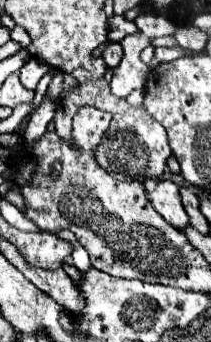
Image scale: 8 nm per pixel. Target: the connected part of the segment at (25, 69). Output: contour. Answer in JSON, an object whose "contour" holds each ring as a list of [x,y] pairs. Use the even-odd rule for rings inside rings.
{"contour":[[[29,59],[21,67],[21,83],[25,89],[35,89],[39,79],[47,73],[47,63],[41,63],[41,59]]]}

